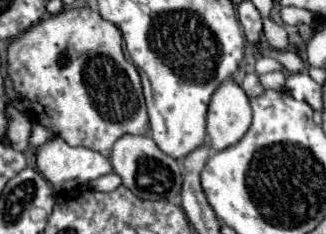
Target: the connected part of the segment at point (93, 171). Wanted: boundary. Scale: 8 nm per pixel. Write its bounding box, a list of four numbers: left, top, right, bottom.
[39,137,113,191]

